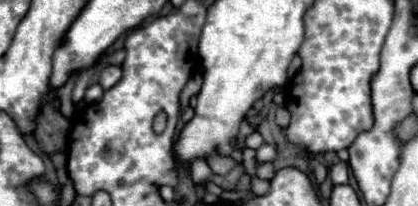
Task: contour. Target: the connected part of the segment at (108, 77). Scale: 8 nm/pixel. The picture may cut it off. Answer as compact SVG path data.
M111 65L111 67L107 67L107 69L103 69L103 71L101 71L99 85L101 85L103 89L111 89L111 85L115 85L115 83L119 81L119 77L121 77L121 75L123 75L123 73L121 73L121 67Z

